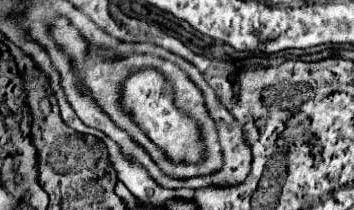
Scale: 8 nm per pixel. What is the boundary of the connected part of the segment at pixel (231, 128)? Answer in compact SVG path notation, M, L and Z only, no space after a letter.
M211 88L201 92L205 98L205 106L209 108L209 114L217 124L217 134L219 134L221 154L223 154L221 170L211 174L207 180L219 186L237 184L249 174L249 164L251 164L251 152L249 152L249 146L243 142L241 124L225 110L225 106L217 100Z

